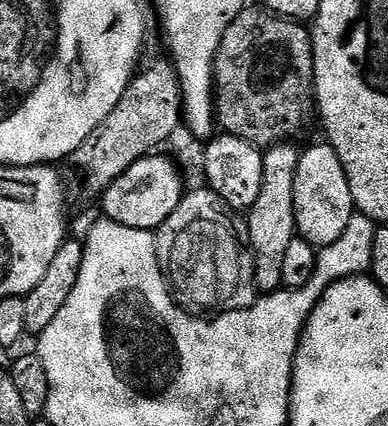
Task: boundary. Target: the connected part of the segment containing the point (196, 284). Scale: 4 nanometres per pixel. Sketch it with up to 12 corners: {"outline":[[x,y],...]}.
{"outline":[[212,190],[154,232],[163,278],[200,313],[251,307],[246,251]]}

